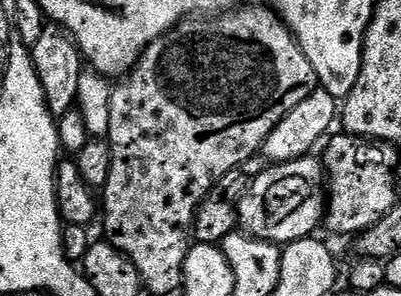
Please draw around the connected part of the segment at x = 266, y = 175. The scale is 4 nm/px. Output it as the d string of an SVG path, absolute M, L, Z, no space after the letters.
M316 155L304 156L302 160L292 160L286 164L275 164L266 167L266 172L261 172L253 180L253 185L241 196L241 201L236 201L237 223L240 231L246 232L260 240L269 240L273 244L282 246L290 244L293 240L304 240L312 237L316 228L322 227L327 207L327 173L325 165Z

